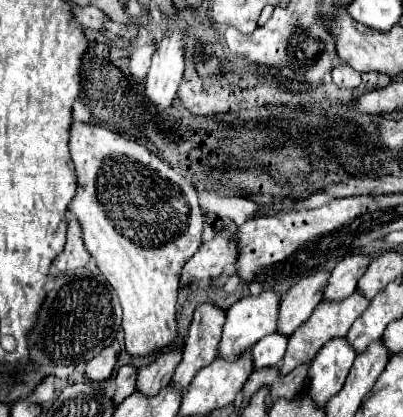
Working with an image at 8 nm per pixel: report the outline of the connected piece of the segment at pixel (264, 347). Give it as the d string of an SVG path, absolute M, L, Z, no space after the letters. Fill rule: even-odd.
M271 333L271 335L263 337L263 341L257 341L251 349L255 367L261 369L261 367L277 365L287 351L287 341L289 341L289 337L283 337L281 333Z

